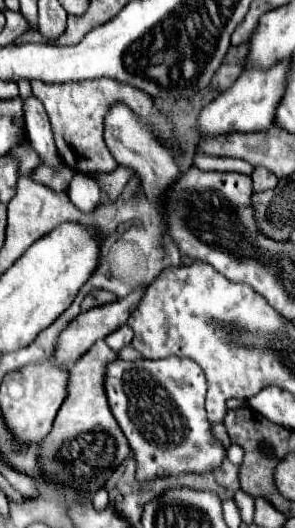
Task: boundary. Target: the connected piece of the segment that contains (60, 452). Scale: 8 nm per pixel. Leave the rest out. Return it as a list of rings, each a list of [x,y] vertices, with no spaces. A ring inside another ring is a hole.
[[[96,341],[90,351],[70,367],[68,397],[54,419],[50,435],[42,441],[40,465],[46,479],[74,487],[78,493],[92,495],[104,487],[106,479],[130,453],[128,441],[108,409],[108,397],[104,391],[106,361],[114,359],[118,359],[118,353],[114,353],[104,341]]]

